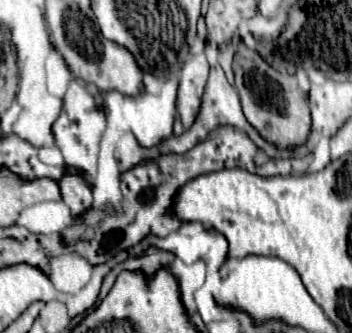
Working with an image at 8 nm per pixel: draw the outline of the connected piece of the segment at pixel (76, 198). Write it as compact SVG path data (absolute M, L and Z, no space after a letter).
M68 168L62 180L58 182L58 186L64 202L72 210L72 216L82 214L88 206L92 206L92 188L84 174Z

